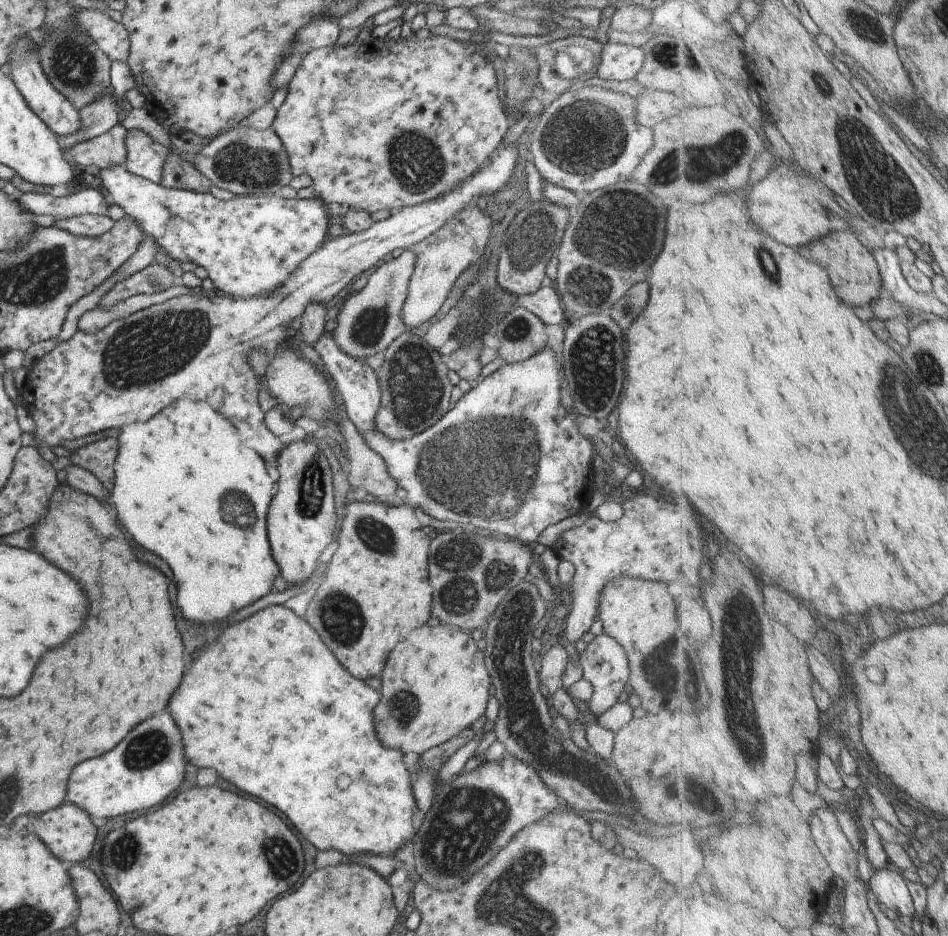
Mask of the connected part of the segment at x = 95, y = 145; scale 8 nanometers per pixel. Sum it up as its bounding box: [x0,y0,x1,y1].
[65,124,126,169]

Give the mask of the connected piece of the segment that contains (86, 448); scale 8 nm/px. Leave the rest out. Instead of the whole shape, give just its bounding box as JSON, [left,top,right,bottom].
[68,438,117,490]

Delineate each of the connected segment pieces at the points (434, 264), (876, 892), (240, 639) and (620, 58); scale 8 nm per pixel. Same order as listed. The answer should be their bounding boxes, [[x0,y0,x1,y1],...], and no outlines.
[[402,203,491,329],[866,868,915,918],[165,606,415,855],[595,43,643,82]]

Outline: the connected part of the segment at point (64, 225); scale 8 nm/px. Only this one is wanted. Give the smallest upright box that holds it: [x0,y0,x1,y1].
[55,215,115,238]

